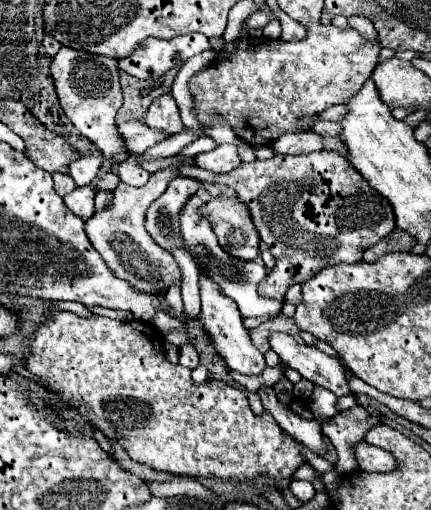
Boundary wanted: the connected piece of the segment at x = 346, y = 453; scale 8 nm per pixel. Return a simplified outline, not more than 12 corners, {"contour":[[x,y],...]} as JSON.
{"contour":[[362,406],[322,426],[337,451],[335,470],[358,469],[353,446],[380,422]]}

